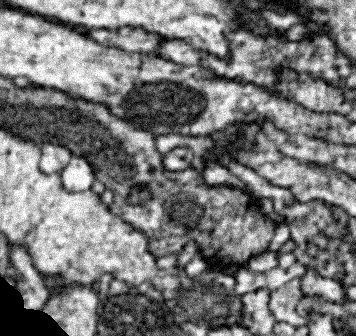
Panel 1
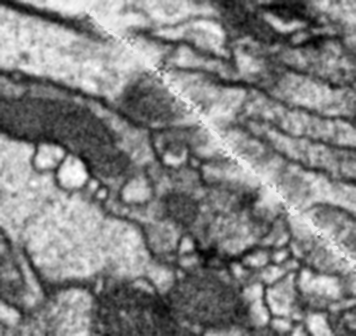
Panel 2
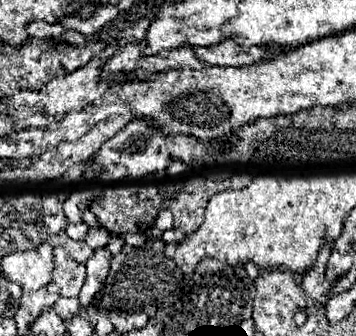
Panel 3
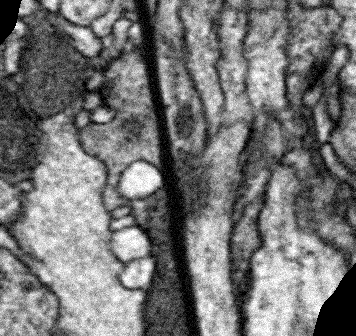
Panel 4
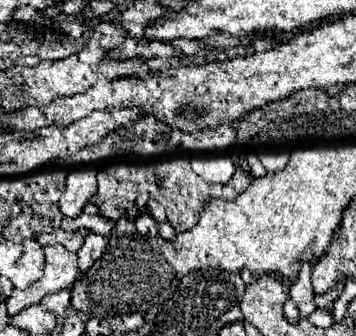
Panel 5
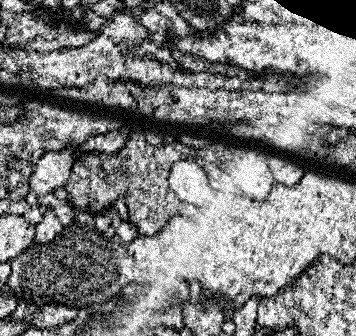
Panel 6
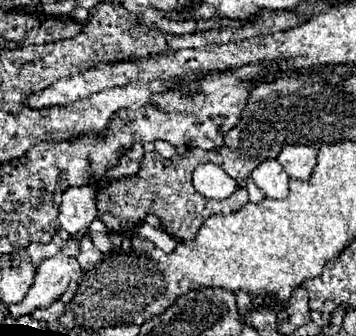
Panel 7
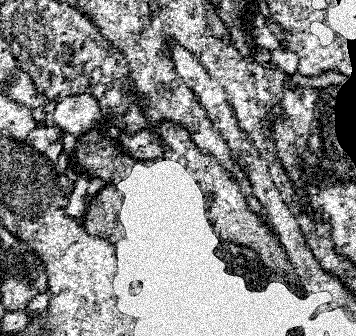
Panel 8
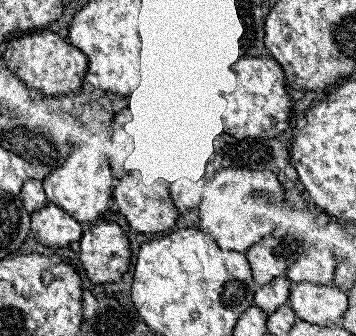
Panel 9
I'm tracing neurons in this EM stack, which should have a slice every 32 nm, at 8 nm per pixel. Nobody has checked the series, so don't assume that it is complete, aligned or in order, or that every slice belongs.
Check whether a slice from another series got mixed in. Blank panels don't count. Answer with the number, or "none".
9

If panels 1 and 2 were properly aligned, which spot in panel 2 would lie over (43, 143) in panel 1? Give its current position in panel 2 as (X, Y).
(38, 139)

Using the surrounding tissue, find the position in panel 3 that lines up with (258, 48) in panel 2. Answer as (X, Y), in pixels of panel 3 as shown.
(113, 47)

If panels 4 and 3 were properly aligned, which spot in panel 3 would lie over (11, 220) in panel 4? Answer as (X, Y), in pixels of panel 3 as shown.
(291, 279)

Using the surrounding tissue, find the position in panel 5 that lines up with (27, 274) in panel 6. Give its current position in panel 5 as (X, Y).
(84, 295)

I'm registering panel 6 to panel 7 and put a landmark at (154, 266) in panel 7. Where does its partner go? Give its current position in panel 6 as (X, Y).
(109, 252)

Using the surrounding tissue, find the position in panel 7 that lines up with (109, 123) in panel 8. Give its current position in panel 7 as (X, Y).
(95, 182)

